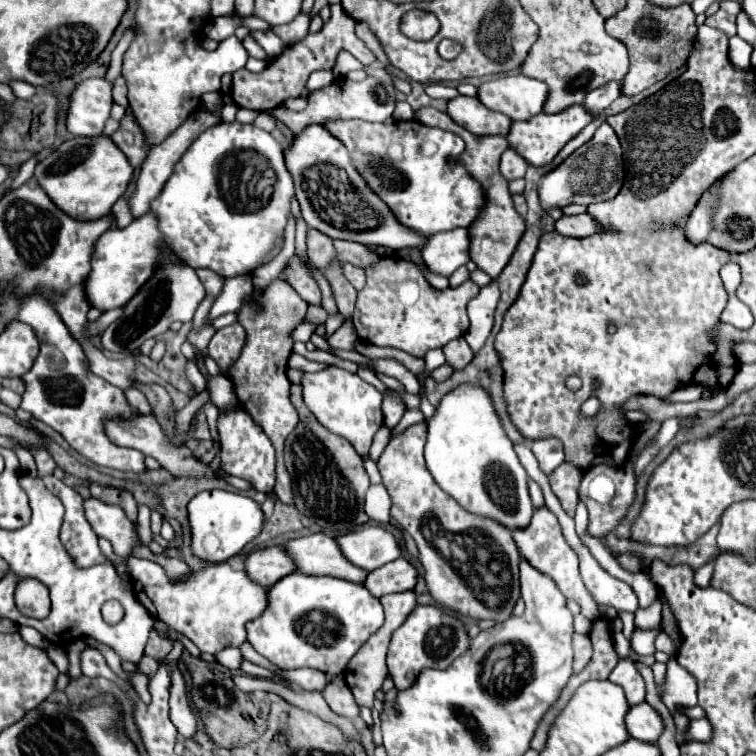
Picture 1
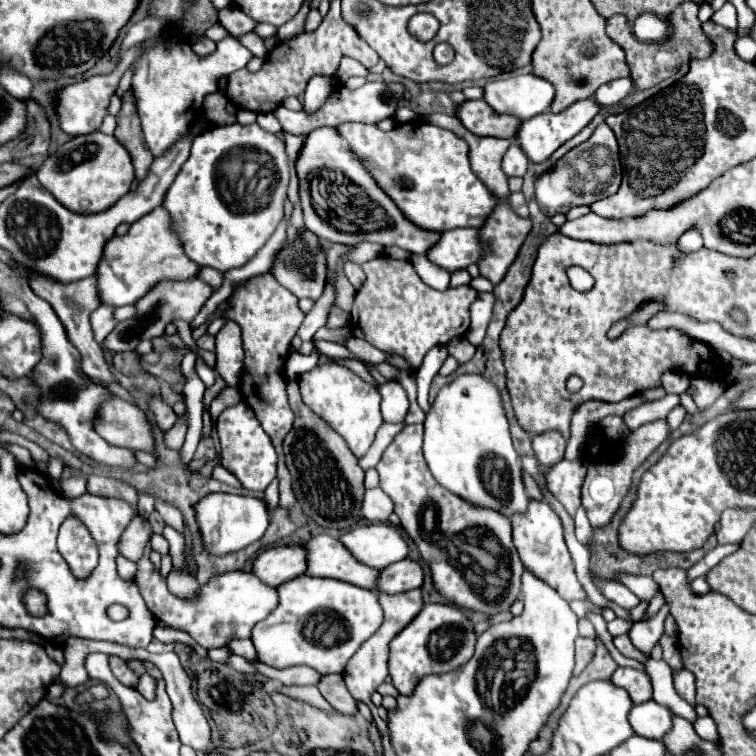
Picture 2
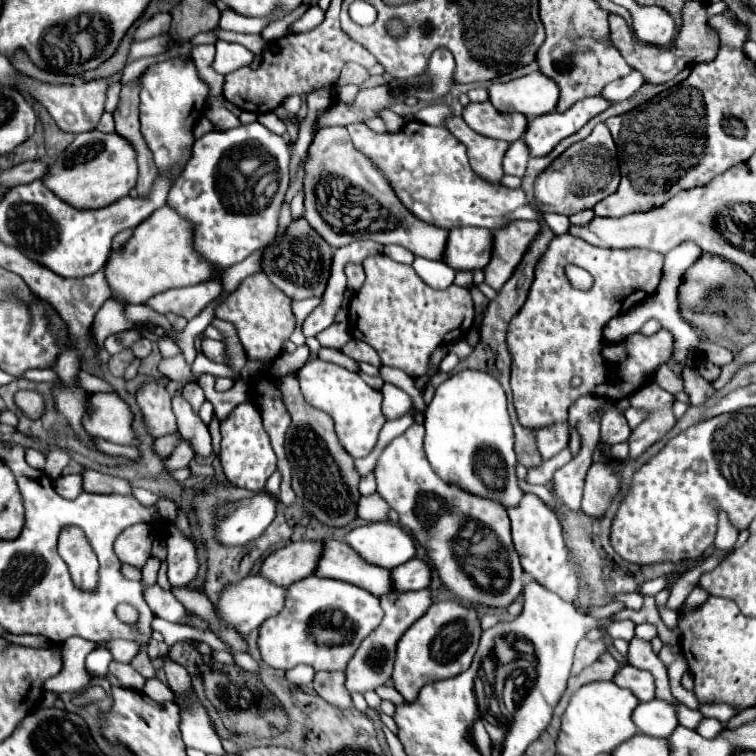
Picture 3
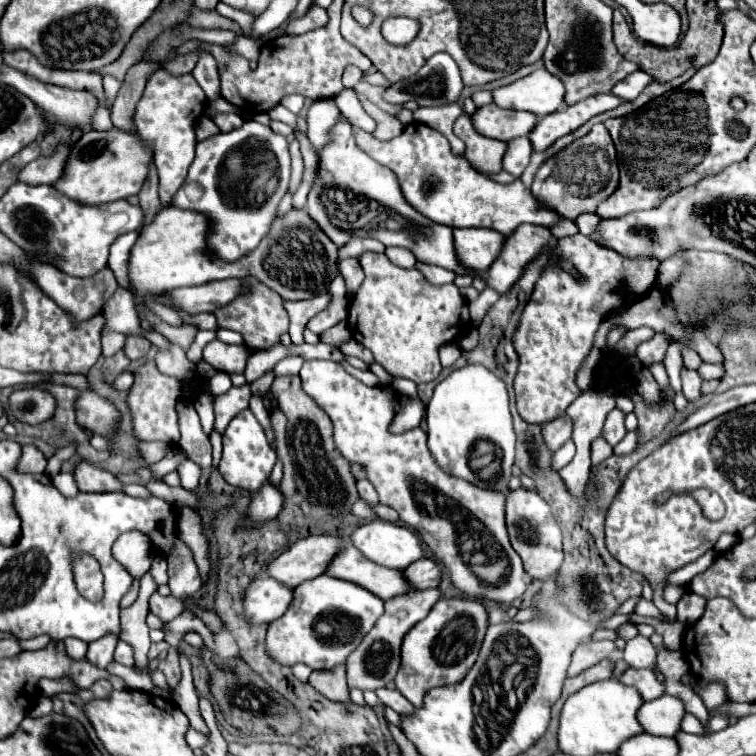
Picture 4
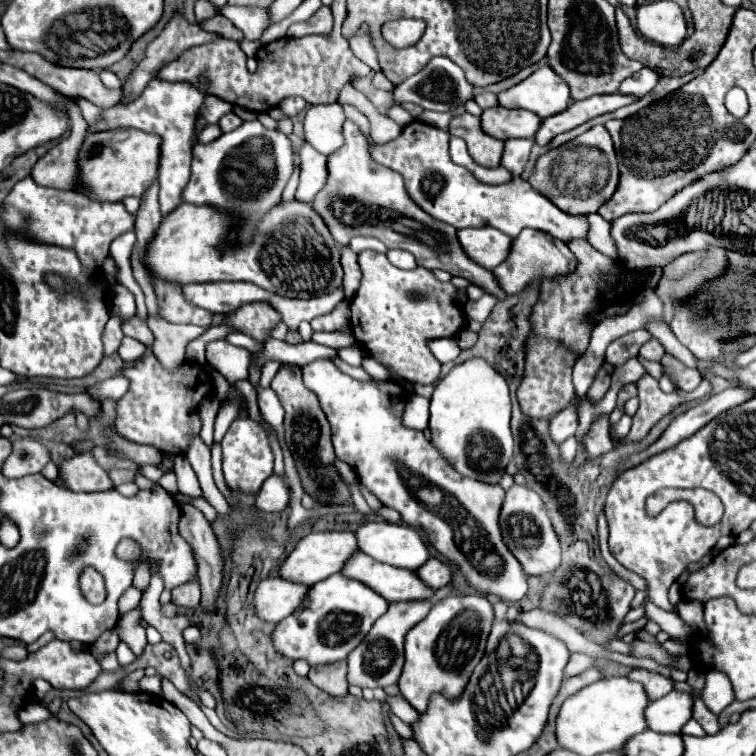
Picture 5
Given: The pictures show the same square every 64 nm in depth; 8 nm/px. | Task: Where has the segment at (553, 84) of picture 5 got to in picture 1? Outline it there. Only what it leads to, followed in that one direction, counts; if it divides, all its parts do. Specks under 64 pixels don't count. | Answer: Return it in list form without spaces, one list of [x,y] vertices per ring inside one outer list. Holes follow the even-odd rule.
[[[504,76],[484,82],[478,88],[478,100],[494,110],[510,116],[512,120],[528,120],[542,112],[548,96],[544,82],[528,76]]]

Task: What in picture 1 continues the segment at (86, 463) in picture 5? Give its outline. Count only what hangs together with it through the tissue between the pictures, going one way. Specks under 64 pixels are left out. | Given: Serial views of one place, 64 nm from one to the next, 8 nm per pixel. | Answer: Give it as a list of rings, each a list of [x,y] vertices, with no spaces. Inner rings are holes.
[[[90,484],[90,492],[94,498],[106,502],[106,504],[116,504],[120,506],[128,518],[132,522],[136,522],[136,512],[138,512],[138,506],[136,506],[136,500],[132,496],[132,492],[124,490],[124,488],[114,488],[114,486],[102,486],[102,484]]]

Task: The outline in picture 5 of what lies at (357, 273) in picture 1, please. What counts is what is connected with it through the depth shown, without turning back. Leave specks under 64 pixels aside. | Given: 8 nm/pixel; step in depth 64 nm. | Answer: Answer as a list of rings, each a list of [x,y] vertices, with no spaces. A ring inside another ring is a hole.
[[[350,246],[342,248],[342,268],[344,268],[344,292],[346,292],[346,300],[352,300],[352,296],[356,294],[358,286],[360,286],[360,266],[356,262],[356,254],[350,250]]]

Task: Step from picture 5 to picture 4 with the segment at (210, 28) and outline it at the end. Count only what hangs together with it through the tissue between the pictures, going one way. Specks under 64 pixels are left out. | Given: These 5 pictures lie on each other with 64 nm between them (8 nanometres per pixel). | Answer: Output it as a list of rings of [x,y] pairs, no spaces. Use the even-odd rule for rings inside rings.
[[[198,8],[192,10],[190,18],[188,18],[188,24],[194,26],[194,28],[222,28],[222,30],[232,30],[234,34],[242,36],[242,30],[238,24],[234,24],[232,20],[220,16],[218,12],[202,12]]]

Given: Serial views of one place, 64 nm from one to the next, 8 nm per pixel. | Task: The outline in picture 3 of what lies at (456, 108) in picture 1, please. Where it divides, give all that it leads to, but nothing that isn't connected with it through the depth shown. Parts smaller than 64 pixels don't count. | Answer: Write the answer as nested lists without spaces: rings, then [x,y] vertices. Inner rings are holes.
[[[490,102],[482,104],[470,104],[464,108],[464,120],[466,124],[488,138],[498,138],[506,142],[514,142],[522,138],[526,132],[526,122],[528,118],[522,114],[502,114],[498,112]]]

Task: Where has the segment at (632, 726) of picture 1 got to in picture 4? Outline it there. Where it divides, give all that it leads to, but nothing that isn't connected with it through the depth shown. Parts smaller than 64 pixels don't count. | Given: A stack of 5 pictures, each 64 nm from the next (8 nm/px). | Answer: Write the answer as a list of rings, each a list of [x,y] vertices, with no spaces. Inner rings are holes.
[[[664,694],[658,700],[644,702],[638,712],[638,720],[640,720],[642,728],[650,734],[676,736],[684,714],[686,714],[686,710],[684,710],[682,700],[678,700],[670,694]]]

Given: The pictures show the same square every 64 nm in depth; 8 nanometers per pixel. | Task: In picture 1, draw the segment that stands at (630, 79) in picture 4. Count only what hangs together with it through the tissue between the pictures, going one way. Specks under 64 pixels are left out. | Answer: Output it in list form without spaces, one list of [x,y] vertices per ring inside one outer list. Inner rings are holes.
[[[610,82],[606,86],[600,86],[596,90],[592,90],[586,100],[584,100],[584,106],[592,112],[592,114],[598,114],[600,110],[606,110],[616,98],[622,96],[622,82]]]

